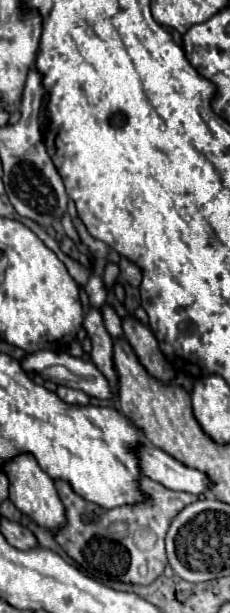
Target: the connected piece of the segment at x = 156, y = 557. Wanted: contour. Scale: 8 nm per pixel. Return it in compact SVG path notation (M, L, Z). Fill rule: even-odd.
M140 478L140 490L146 494L146 500L136 504L126 504L118 508L102 508L96 506L82 496L78 496L72 486L64 480L56 480L58 496L66 510L66 524L54 532L54 540L64 548L64 552L80 564L92 578L118 578L120 582L130 584L150 584L154 582L166 568L166 552L164 552L164 536L172 522L172 518L186 506L196 502L198 498L188 492L174 492L150 478ZM114 522L128 524L128 536L114 538L110 526ZM138 540L144 548L138 546Z

